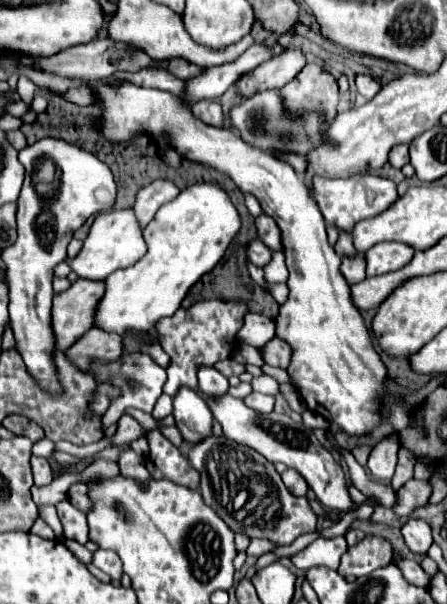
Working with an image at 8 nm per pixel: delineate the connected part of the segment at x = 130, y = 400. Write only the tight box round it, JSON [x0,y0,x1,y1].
[93,354,167,428]

